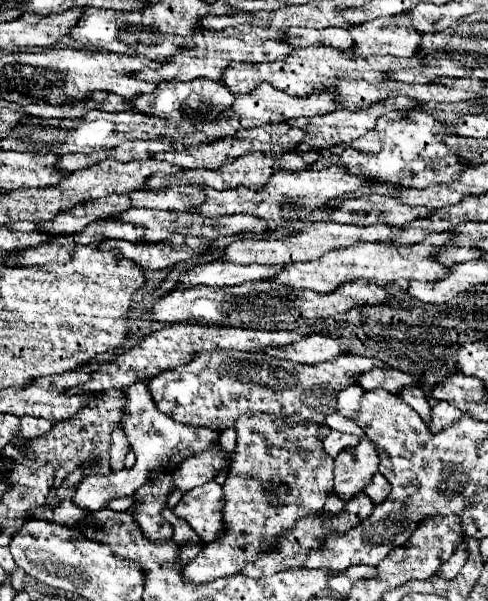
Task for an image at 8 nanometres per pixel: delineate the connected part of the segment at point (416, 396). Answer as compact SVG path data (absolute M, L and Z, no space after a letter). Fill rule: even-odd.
M409 387L409 389L405 389L403 393L399 393L399 397L401 397L407 405L411 405L411 407L421 415L421 419L425 421L425 425L431 425L431 403L427 401L423 389L419 389L419 387Z

